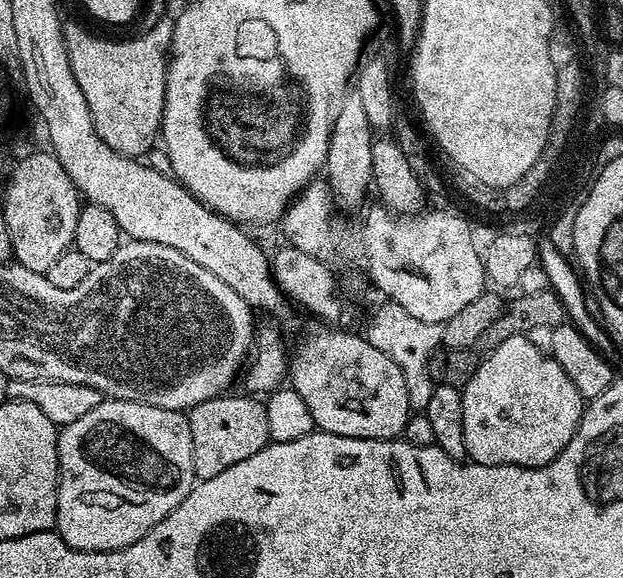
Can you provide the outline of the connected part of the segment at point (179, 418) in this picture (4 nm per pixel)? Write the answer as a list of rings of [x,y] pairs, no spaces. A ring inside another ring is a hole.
[[[101,400],[98,408],[94,408],[94,412],[86,412],[86,416],[82,416],[82,420],[74,420],[74,424],[63,427],[59,431],[56,443],[60,457],[60,482],[58,483],[58,504],[56,505],[54,530],[70,548],[81,550],[87,554],[121,550],[142,540],[142,536],[146,536],[146,532],[150,532],[154,528],[154,524],[158,524],[163,518],[170,516],[170,512],[174,512],[174,508],[178,508],[178,504],[182,504],[182,500],[186,500],[186,496],[198,481],[194,472],[194,440],[190,436],[188,415],[179,410],[167,410],[141,402]]]

